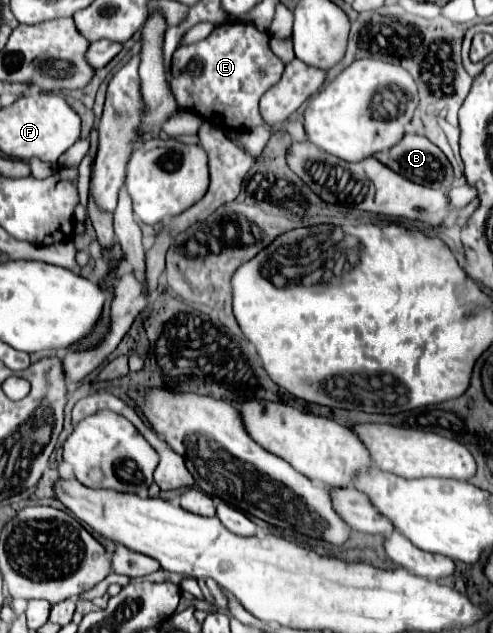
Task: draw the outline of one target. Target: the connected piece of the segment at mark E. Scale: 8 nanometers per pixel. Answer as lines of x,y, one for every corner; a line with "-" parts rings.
235,21
235,23
217,25
211,31
211,35
205,37
203,41
179,47
173,53
173,61
171,61
171,89
177,99
177,105
181,109
195,111
203,117
221,119
217,121
217,125
225,129
251,129
261,125
263,117
259,113
259,99
269,87
273,87
281,79
285,67
283,61
271,51
269,39
271,39
269,33
259,31
255,25

